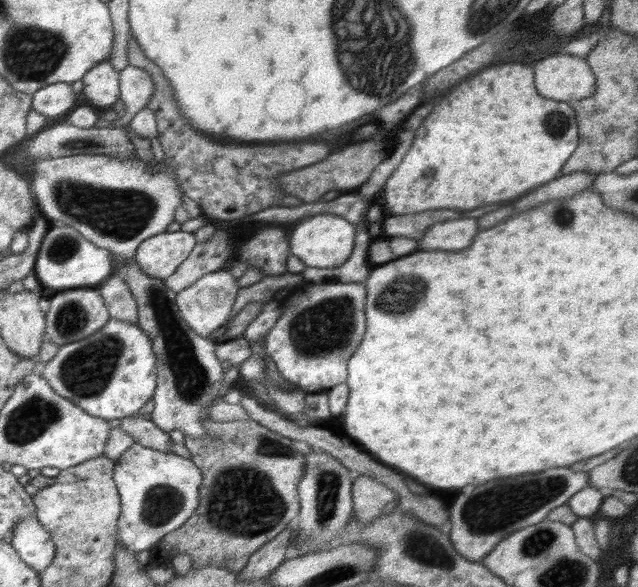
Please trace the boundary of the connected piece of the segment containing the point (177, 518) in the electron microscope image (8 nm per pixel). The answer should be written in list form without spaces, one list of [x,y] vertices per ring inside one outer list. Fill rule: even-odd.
[[[134,442],[115,461],[113,480],[120,493],[115,540],[133,551],[149,550],[160,538],[180,528],[200,506],[202,473],[190,459],[158,452]]]

